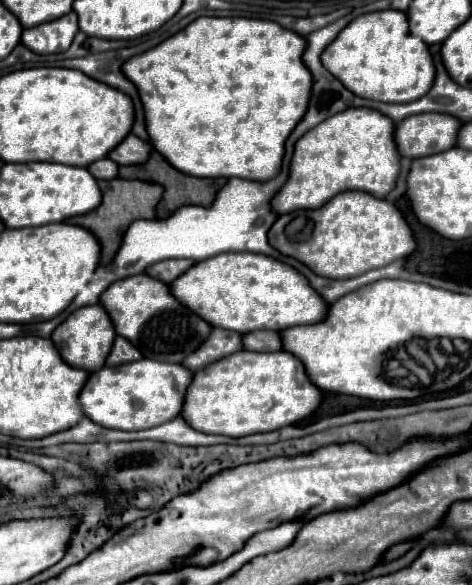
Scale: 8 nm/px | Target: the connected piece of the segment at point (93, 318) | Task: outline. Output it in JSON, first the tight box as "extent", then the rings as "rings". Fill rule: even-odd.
{"extent":[52,304,116,372],"rings":[[[94,304],[94,306],[84,306],[74,310],[52,334],[52,340],[60,352],[60,356],[64,358],[64,362],[68,362],[70,366],[94,372],[100,370],[106,362],[106,356],[112,350],[112,344],[116,340],[116,330],[114,324],[108,316],[108,312],[104,310],[104,306]]]}

